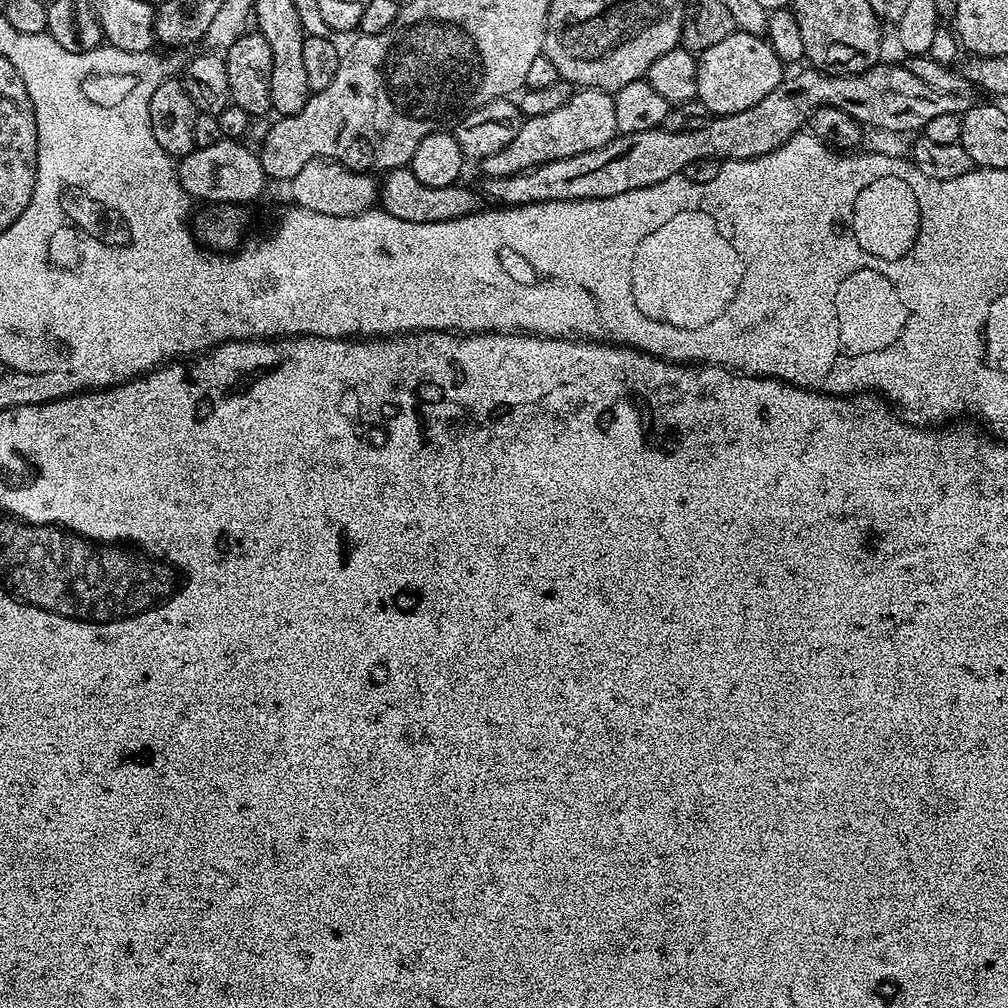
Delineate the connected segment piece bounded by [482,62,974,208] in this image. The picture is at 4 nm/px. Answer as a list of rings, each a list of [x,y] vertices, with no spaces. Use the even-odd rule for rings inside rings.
[[[881,62],[873,68],[867,68],[856,76],[833,76],[827,70],[817,70],[811,66],[805,67],[805,72],[796,72],[780,81],[780,85],[762,102],[750,106],[750,110],[742,110],[738,114],[718,116],[709,119],[700,128],[685,132],[670,132],[661,126],[654,130],[646,130],[638,134],[617,135],[606,146],[586,150],[582,154],[574,154],[570,158],[558,158],[536,168],[529,168],[527,172],[519,172],[513,176],[493,176],[483,182],[483,195],[493,200],[493,205],[505,208],[520,208],[524,204],[545,204],[555,200],[597,200],[610,198],[614,194],[626,194],[626,190],[638,190],[646,186],[654,186],[658,182],[666,182],[666,178],[683,173],[690,162],[698,158],[712,158],[718,161],[749,160],[775,152],[791,136],[796,135],[807,125],[808,118],[815,108],[837,108],[850,114],[862,126],[868,124],[872,128],[881,128],[884,132],[914,132],[919,133],[930,121],[938,118],[938,114],[963,114],[972,107],[974,100],[971,95],[962,93],[939,93],[921,80],[916,78],[899,63],[887,64]]]

